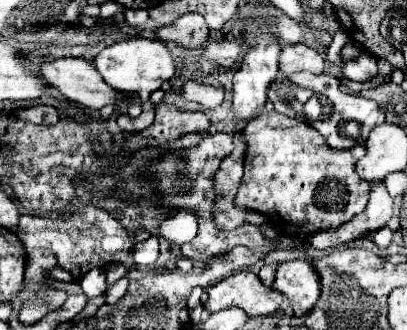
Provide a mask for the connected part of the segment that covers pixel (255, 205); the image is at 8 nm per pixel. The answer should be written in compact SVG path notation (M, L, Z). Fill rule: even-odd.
M265 109L261 115L249 119L247 125L243 127L243 137L247 143L247 151L243 157L245 175L243 175L243 181L239 185L239 191L233 203L235 207L253 209L253 211L263 213L273 225L273 229L285 235L309 237L315 231L339 227L341 223L349 221L353 215L365 211L371 189L377 183L385 183L385 181L361 179L355 171L355 159L351 157L347 149L333 151L327 145L327 141L321 137L321 133L317 133L317 129L313 129L305 121L281 115L271 109Z

